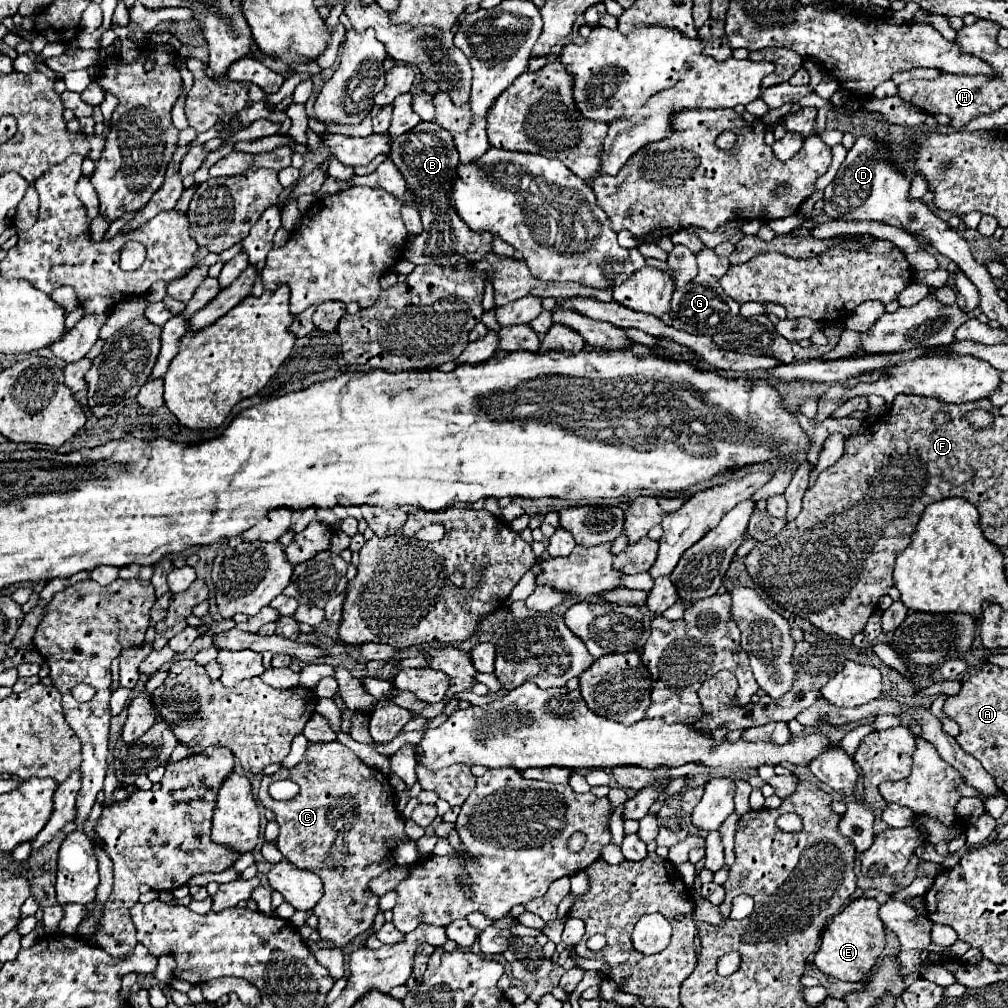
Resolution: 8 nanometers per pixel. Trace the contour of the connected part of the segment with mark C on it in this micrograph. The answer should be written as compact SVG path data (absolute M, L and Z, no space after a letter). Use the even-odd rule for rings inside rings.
M309 742L303 760L293 768L281 768L271 776L261 778L259 800L265 808L275 812L275 820L281 826L277 846L281 854L293 862L297 868L311 870L323 880L323 898L313 908L313 914L319 918L319 934L325 940L331 940L337 948L343 948L355 936L371 928L375 914L379 912L379 896L369 890L369 880L381 876L383 872L397 866L391 856L389 840L407 842L405 822L391 802L391 786L383 774L375 768L363 764L345 744L333 742ZM273 780L293 780L299 786L299 794L293 800L279 802L269 796L269 784Z

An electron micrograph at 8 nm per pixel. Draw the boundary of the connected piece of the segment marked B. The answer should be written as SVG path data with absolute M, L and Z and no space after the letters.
M435 120L419 122L413 130L393 140L389 158L407 180L409 190L415 194L423 218L423 232L409 246L405 246L403 252L409 262L449 266L449 264L457 264L461 256L465 256L475 264L487 252L491 252L491 240L493 240L491 234L469 230L469 226L461 222L461 216L451 204L449 192L453 190L453 176L459 166L459 154L453 142L453 134L449 130L445 130Z

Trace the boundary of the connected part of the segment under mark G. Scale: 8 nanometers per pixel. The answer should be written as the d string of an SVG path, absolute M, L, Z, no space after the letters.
M703 248L697 252L697 264L699 264L699 274L689 284L683 284L681 288L673 290L669 316L673 320L673 326L685 332L711 336L713 332L717 332L717 328L725 328L727 322L739 314L739 304L731 300L719 286L719 278L729 268L727 258L719 258L711 248Z

